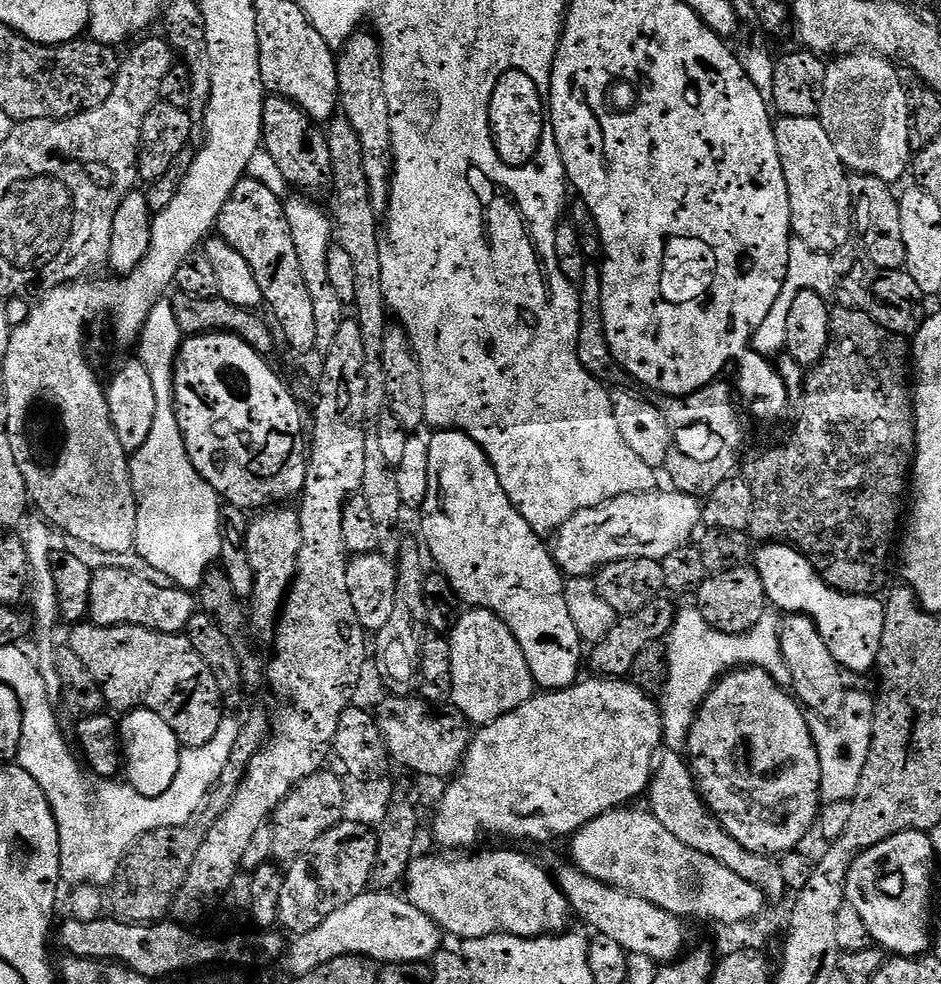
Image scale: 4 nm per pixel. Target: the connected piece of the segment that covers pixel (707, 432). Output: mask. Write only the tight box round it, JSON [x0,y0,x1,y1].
[664,378,744,498]

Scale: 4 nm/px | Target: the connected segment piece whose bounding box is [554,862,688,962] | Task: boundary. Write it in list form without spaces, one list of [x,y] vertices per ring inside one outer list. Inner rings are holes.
[[[565,862],[554,872],[554,880],[559,885],[560,893],[568,900],[569,909],[575,915],[577,912],[593,928],[593,933],[618,942],[618,946],[622,946],[628,953],[648,955],[657,962],[681,959],[685,951],[684,939],[688,936],[684,929],[685,921],[681,917],[654,906],[654,902],[646,902],[646,898],[638,898],[620,888],[612,888],[571,862]]]

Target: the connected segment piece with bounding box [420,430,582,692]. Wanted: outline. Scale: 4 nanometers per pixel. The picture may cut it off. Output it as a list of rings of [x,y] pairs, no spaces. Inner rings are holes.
[[[436,430],[431,435],[432,441],[428,444],[428,489],[424,492],[424,513],[420,516],[420,528],[424,531],[422,544],[431,563],[432,560],[436,563],[433,565],[447,578],[450,586],[454,586],[454,590],[465,605],[490,610],[494,614],[498,614],[498,618],[502,618],[502,622],[506,622],[506,626],[514,634],[518,646],[522,646],[522,654],[526,654],[526,666],[530,666],[532,681],[536,684],[537,689],[557,692],[560,688],[568,688],[577,683],[578,677],[581,675],[579,672],[582,641],[578,630],[574,627],[574,621],[570,618],[570,610],[566,606],[566,594],[564,593],[566,577],[557,566],[555,555],[550,551],[549,545],[548,548],[544,545],[545,541],[533,530],[530,522],[526,522],[526,518],[522,518],[522,514],[518,514],[518,510],[510,502],[506,490],[502,490],[502,482],[498,482],[498,474],[494,470],[490,458],[482,450],[482,446],[478,446],[478,442],[474,442],[474,438],[451,430]]]

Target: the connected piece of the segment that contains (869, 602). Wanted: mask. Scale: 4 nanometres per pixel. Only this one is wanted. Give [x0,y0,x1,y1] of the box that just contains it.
[753,541,885,673]

